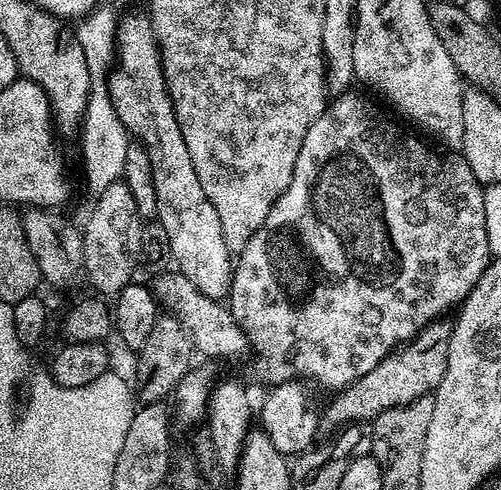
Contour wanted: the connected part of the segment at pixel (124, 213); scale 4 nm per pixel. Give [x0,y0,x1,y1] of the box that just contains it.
[83,182,143,298]

